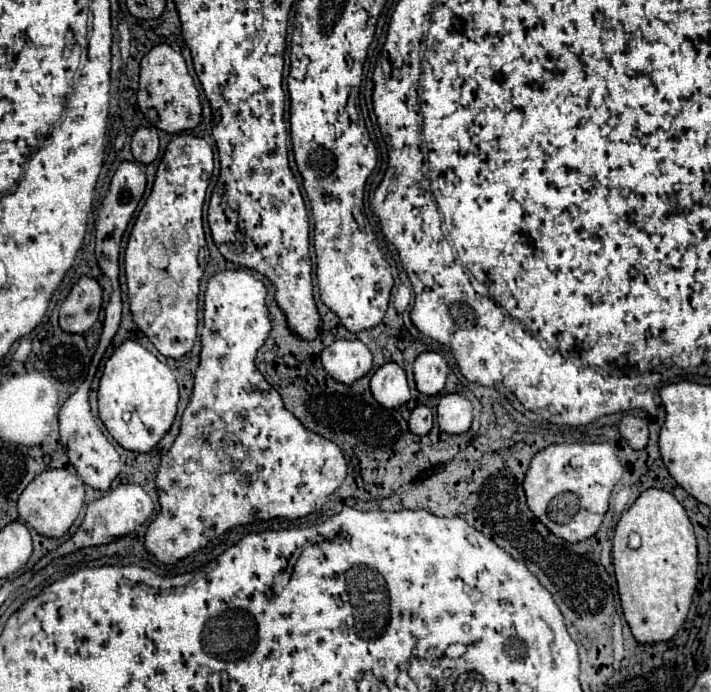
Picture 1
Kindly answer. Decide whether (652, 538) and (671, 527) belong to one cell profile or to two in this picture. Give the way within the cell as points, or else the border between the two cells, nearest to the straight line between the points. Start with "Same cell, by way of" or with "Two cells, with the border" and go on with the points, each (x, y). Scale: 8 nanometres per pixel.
Same cell, by way of (662, 538)

